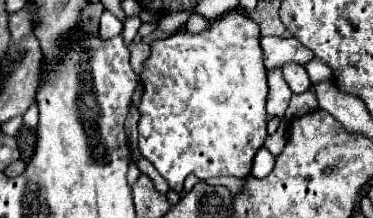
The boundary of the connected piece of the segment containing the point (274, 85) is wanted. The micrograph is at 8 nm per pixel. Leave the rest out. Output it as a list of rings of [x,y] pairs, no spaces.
[[[281,68],[270,69],[267,71],[268,80],[268,105],[266,105],[266,111],[268,115],[272,117],[284,117],[284,111],[290,103],[290,97],[292,97],[292,91],[290,87],[286,85],[284,77],[282,75]]]

